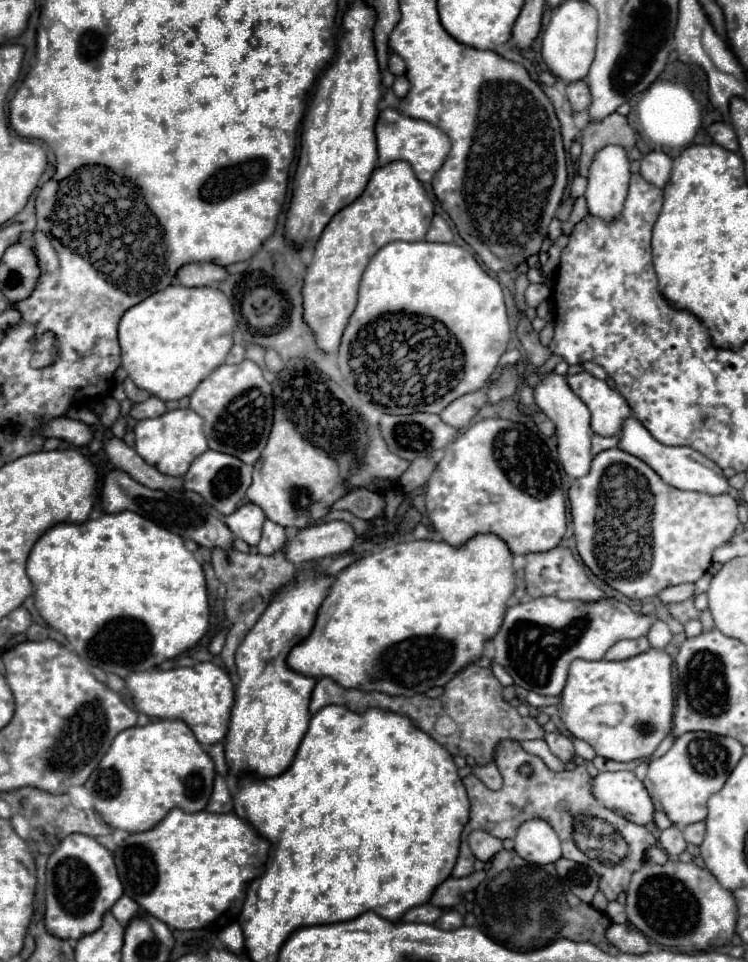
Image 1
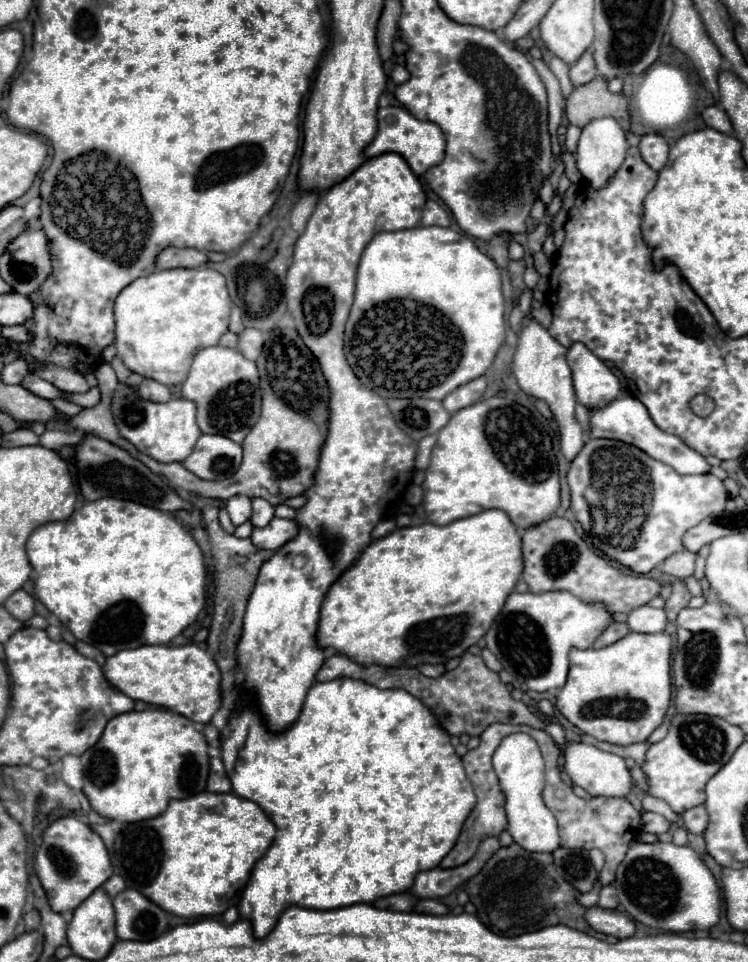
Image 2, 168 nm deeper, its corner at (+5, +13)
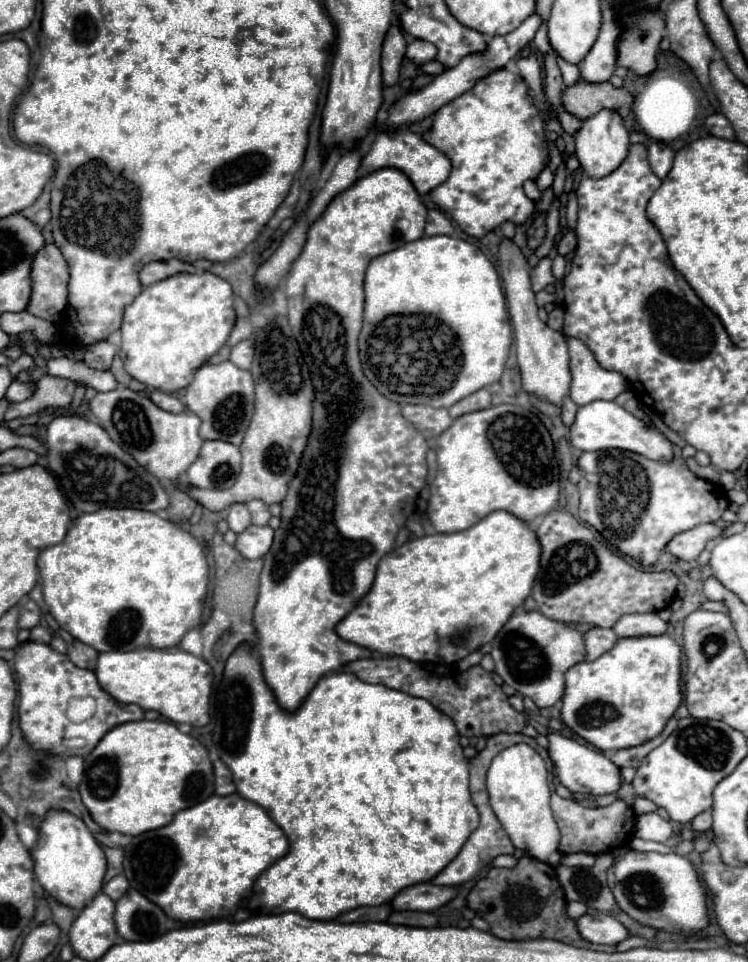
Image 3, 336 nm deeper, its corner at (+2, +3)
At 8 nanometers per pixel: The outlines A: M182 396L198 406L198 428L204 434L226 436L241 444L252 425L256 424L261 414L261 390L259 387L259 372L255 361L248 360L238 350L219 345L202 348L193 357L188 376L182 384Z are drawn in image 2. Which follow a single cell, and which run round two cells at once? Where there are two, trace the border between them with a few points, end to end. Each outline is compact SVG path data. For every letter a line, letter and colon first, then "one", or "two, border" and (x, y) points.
A: one

